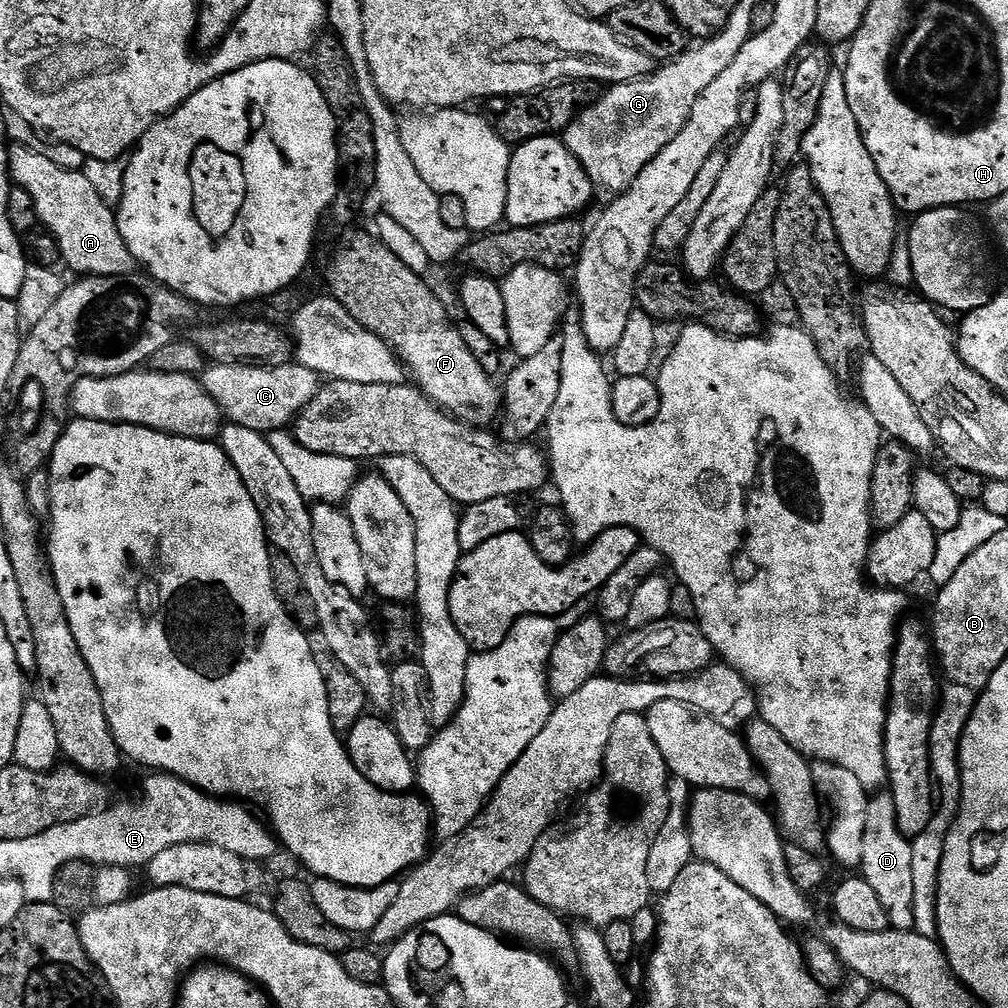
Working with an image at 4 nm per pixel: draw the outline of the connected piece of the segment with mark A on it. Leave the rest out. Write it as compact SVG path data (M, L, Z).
M12 144L8 149L8 174L15 187L26 190L26 194L34 198L37 221L58 242L63 263L65 265L68 263L76 274L127 277L133 271L131 268L134 268L134 261L118 230L114 208L99 196L94 187L90 186L83 171L62 170L62 166L50 162L50 158L44 157L43 154L38 154L38 150L30 150L30 146Z

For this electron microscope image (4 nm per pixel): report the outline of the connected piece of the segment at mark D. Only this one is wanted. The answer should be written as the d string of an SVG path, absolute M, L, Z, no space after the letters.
M873 795L868 801L866 810L866 830L862 830L862 862L858 869L859 875L870 882L870 887L874 889L874 894L878 894L878 902L882 902L882 910L886 910L886 918L893 928L915 929L914 922L914 869L910 866L914 862L912 853L912 840L903 836L896 828L896 811L891 795Z

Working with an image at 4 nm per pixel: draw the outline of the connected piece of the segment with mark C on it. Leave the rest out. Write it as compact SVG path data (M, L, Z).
M295 362L277 368L212 364L205 367L202 383L206 394L218 402L227 423L267 434L287 429L295 421L322 387L322 378L314 370Z

